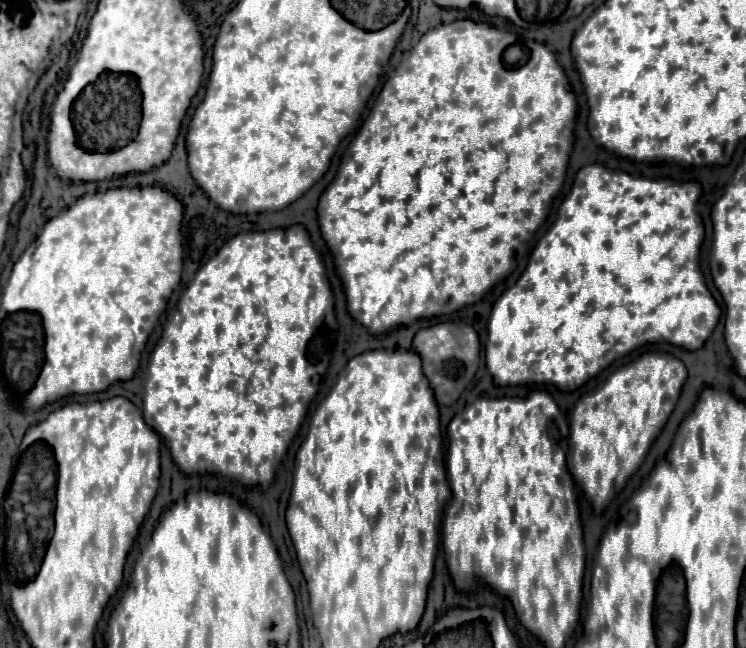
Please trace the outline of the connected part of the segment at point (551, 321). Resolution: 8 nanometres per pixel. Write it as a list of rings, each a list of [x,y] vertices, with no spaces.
[[[599,164],[583,166],[571,194],[559,206],[553,228],[537,242],[517,284],[493,306],[485,344],[485,364],[497,386],[553,384],[573,392],[613,364],[613,360],[645,346],[667,342],[699,350],[719,320],[719,306],[699,272],[703,224],[695,212],[699,184],[633,178]]]

